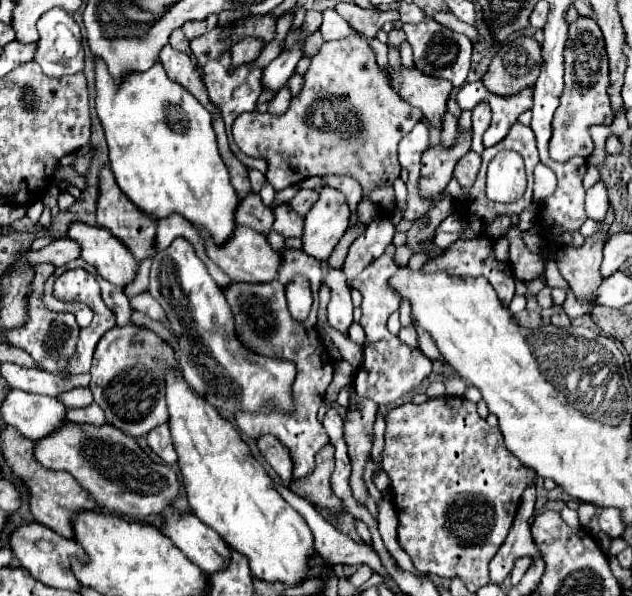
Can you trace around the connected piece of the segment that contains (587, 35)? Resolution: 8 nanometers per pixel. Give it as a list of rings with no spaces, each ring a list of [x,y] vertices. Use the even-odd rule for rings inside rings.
[[[578,18],[570,24],[568,42],[564,50],[564,92],[560,96],[560,106],[552,120],[552,138],[550,138],[550,158],[556,162],[566,162],[572,156],[588,158],[594,150],[594,142],[590,136],[590,126],[604,124],[610,126],[614,120],[610,96],[608,96],[608,54],[604,36],[598,24],[590,18]]]

